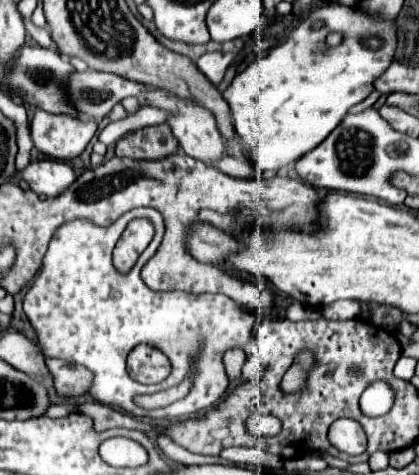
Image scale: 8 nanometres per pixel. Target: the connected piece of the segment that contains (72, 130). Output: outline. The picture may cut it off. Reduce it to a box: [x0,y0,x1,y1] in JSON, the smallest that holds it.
[31,109,95,159]

